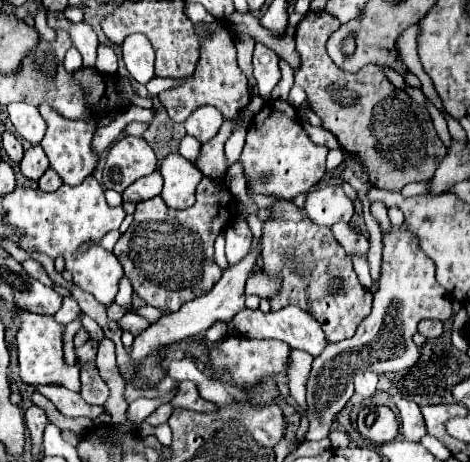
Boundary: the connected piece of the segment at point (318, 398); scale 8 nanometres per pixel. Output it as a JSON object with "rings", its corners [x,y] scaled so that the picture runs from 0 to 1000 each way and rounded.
{"rings":[[[857,483],[849,496],[832,491],[823,504],[815,504],[811,595],[802,604],[802,626],[794,630],[794,669],[785,686],[764,703],[747,734],[696,742],[662,790],[657,820],[649,829],[657,907],[649,950],[679,955],[700,942],[717,894],[751,855],[755,807],[798,803],[806,812],[828,812],[879,794],[896,773],[896,751],[879,742],[887,699],[896,690],[934,690],[947,699],[955,686],[964,686],[960,647],[951,647],[951,630],[943,630],[943,621],[934,621],[926,608],[926,569],[900,552],[891,522],[866,496],[866,483]]]}

